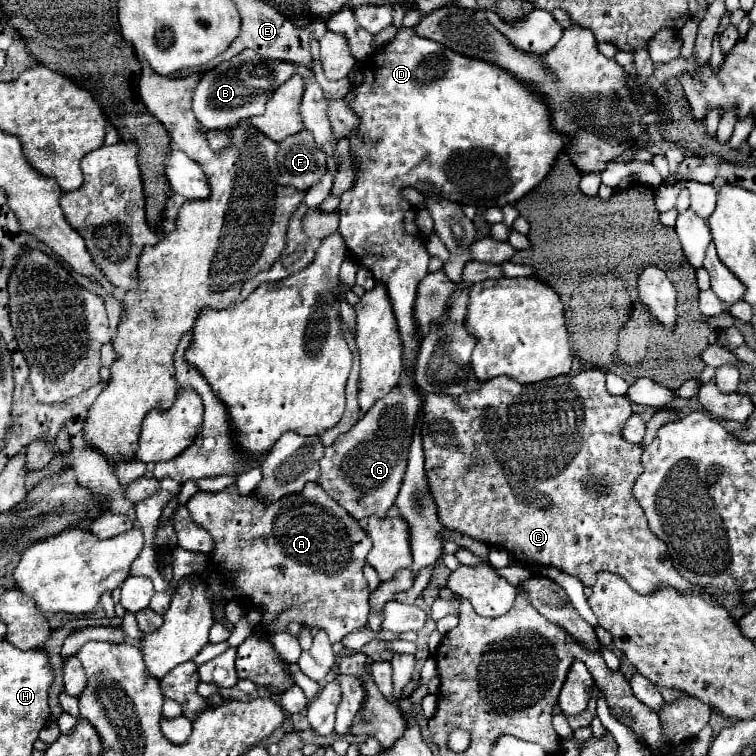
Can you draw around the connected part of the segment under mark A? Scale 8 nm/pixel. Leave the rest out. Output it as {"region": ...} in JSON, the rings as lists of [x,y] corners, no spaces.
{"region":[[[307,483],[305,489],[301,493],[295,493],[291,497],[283,497],[281,501],[265,507],[259,499],[255,497],[241,497],[235,489],[235,485],[229,485],[227,489],[223,491],[217,491],[217,493],[195,493],[189,501],[187,501],[187,509],[193,517],[193,521],[201,527],[205,527],[211,537],[215,539],[215,551],[211,553],[215,559],[217,559],[217,565],[219,565],[219,571],[223,575],[225,581],[233,583],[241,593],[243,593],[243,603],[245,605],[253,605],[253,607],[261,607],[263,609],[263,619],[261,619],[261,627],[263,631],[267,633],[267,641],[271,643],[271,633],[273,631],[287,631],[287,623],[289,621],[297,621],[301,625],[307,625],[307,627],[319,627],[319,629],[325,629],[329,633],[329,641],[331,643],[337,643],[341,641],[347,633],[351,631],[357,631],[361,627],[367,625],[367,615],[369,615],[369,585],[363,577],[363,565],[365,565],[365,557],[367,557],[367,551],[371,549],[371,541],[367,539],[365,531],[359,527],[359,523],[339,505],[335,503],[317,483]]]}

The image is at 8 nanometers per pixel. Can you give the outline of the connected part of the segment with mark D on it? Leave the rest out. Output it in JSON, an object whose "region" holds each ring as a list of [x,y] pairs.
{"region":[[[399,29],[397,37],[391,43],[387,43],[381,49],[377,49],[375,53],[371,53],[371,57],[367,57],[359,65],[359,71],[363,73],[363,81],[355,89],[351,89],[351,93],[355,95],[355,101],[353,101],[351,109],[359,117],[359,125],[357,125],[357,131],[347,137],[349,143],[351,143],[351,155],[353,155],[353,163],[357,167],[357,175],[355,175],[353,187],[339,197],[339,233],[345,239],[345,245],[347,245],[349,253],[355,255],[359,265],[369,269],[377,283],[385,285],[387,295],[389,295],[391,305],[393,305],[393,313],[397,317],[399,335],[401,335],[401,343],[403,343],[403,369],[413,371],[415,369],[415,361],[417,361],[417,353],[419,353],[419,335],[421,335],[419,333],[419,323],[415,321],[415,315],[413,315],[413,309],[415,309],[417,285],[427,275],[429,253],[425,249],[425,243],[421,239],[419,227],[415,223],[417,213],[409,213],[411,205],[403,197],[403,189],[411,187],[411,189],[417,189],[423,195],[441,195],[441,197],[447,197],[453,203],[473,205],[473,207],[483,207],[483,209],[487,209],[487,207],[503,207],[503,205],[509,205],[509,203],[513,205],[525,193],[529,193],[535,185],[539,185],[539,181],[543,181],[543,177],[549,173],[557,153],[563,149],[567,139],[553,131],[553,127],[549,123],[549,113],[547,113],[545,101],[541,97],[535,97],[535,91],[529,91],[525,87],[525,83],[515,79],[511,73],[505,73],[503,69],[499,69],[495,65],[489,65],[487,61],[471,59],[471,57],[465,57],[465,55],[459,55],[459,53],[447,49],[445,45],[437,45],[431,39],[421,39],[415,33],[415,29]]]}

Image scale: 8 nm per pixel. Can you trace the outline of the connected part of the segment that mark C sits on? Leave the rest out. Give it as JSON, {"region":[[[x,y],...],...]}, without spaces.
{"region":[[[587,369],[581,371],[577,375],[561,375],[555,379],[547,379],[541,383],[533,383],[533,385],[521,385],[511,381],[511,377],[495,377],[489,379],[481,385],[479,391],[471,391],[471,393],[463,393],[459,397],[449,397],[449,395],[427,395],[425,399],[425,407],[423,407],[423,449],[425,449],[425,469],[427,469],[427,477],[429,477],[429,487],[431,493],[435,497],[437,509],[439,509],[439,517],[443,521],[443,525],[449,531],[457,531],[465,537],[471,537],[475,541],[493,545],[493,547],[503,547],[505,551],[511,553],[511,557],[517,563],[523,565],[553,565],[557,569],[561,569],[567,575],[577,577],[583,585],[593,587],[595,583],[595,575],[599,571],[609,571],[615,573],[619,577],[623,577],[637,593],[651,593],[655,591],[655,587],[659,583],[667,583],[673,589],[679,589],[681,593],[687,591],[695,591],[701,597],[705,597],[709,603],[715,601],[717,605],[721,605],[721,601],[705,591],[701,591],[697,585],[685,581],[673,567],[673,561],[667,553],[667,545],[663,545],[663,541],[659,541],[647,527],[647,519],[643,515],[643,509],[639,507],[639,503],[635,501],[631,489],[639,477],[639,473],[643,473],[643,465],[641,465],[641,453],[643,447],[641,445],[633,445],[627,443],[621,435],[623,425],[627,423],[627,417],[631,417],[633,413],[633,405],[627,397],[617,397],[611,395],[605,389],[605,373],[599,369]]]}

